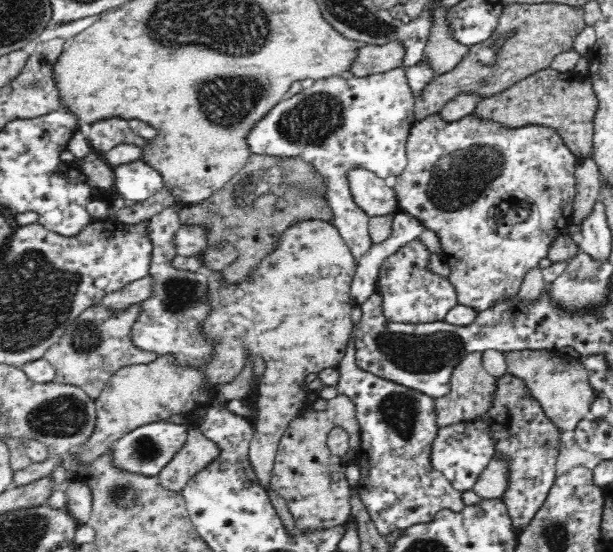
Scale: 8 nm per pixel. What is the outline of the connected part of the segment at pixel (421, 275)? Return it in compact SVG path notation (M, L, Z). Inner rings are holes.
M413 241L401 247L395 255L387 257L381 265L378 291L381 293L383 313L389 320L401 323L425 323L431 320L443 320L448 311L458 305L454 287L446 277L440 277L426 270L429 259L426 247Z

